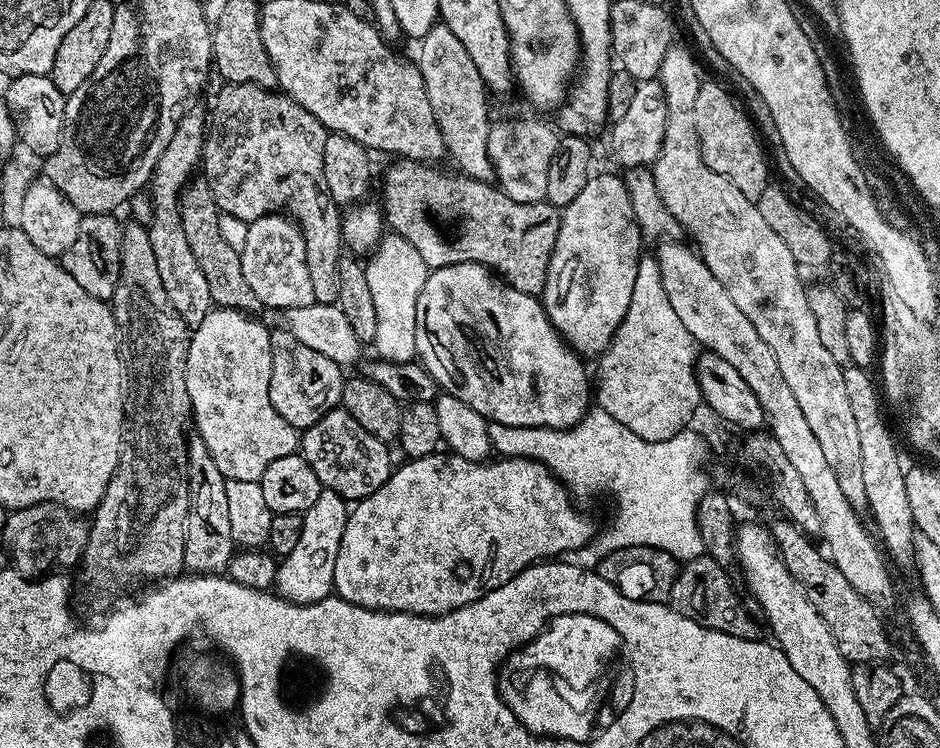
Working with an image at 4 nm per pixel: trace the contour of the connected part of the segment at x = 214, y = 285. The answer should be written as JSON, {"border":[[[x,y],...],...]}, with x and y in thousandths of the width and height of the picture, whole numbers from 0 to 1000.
{"border":[[[215,235],[205,237],[191,258],[191,295],[202,337],[206,340],[219,377],[222,378],[227,408],[240,413],[253,413],[264,421],[274,420],[280,416],[280,406],[271,397],[270,388],[264,381],[259,368],[255,337],[246,333],[240,318],[236,317],[232,301],[234,286],[235,282],[228,270],[228,262],[223,258],[222,246]]]}

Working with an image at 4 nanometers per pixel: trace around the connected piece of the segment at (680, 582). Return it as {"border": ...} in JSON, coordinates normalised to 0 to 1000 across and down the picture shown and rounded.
{"border":[[[747,742],[737,749],[729,749],[722,755],[715,795],[714,811],[721,821],[743,832],[749,840],[764,842],[768,848],[777,848],[781,853],[794,853],[795,856],[810,854],[811,846],[806,836],[805,825],[799,824],[791,813],[789,797],[783,793],[779,782],[776,761],[769,759],[760,746]]]}

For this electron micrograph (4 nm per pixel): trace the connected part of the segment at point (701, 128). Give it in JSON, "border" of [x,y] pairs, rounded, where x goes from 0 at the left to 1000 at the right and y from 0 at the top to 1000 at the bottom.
{"border":[[[750,106],[746,111],[743,132],[738,136],[738,168],[743,174],[747,211],[751,222],[760,227],[760,233],[768,233],[768,238],[781,243],[781,249],[785,249],[785,254],[789,254],[794,265],[803,270],[807,267],[811,254],[819,249],[819,214],[815,207],[814,194],[788,135],[782,127],[779,130],[769,118],[769,111],[757,107]]]}

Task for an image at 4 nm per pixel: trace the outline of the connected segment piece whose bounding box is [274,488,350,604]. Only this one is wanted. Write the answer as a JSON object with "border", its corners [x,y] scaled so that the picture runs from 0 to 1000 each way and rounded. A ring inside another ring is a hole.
{"border":[[[341,652],[338,667],[330,682],[321,686],[321,715],[309,741],[304,741],[294,757],[293,795],[314,807],[333,807],[354,795],[355,757],[360,746],[360,730],[364,725],[364,709],[372,683],[371,670],[364,667],[355,655]]]}

